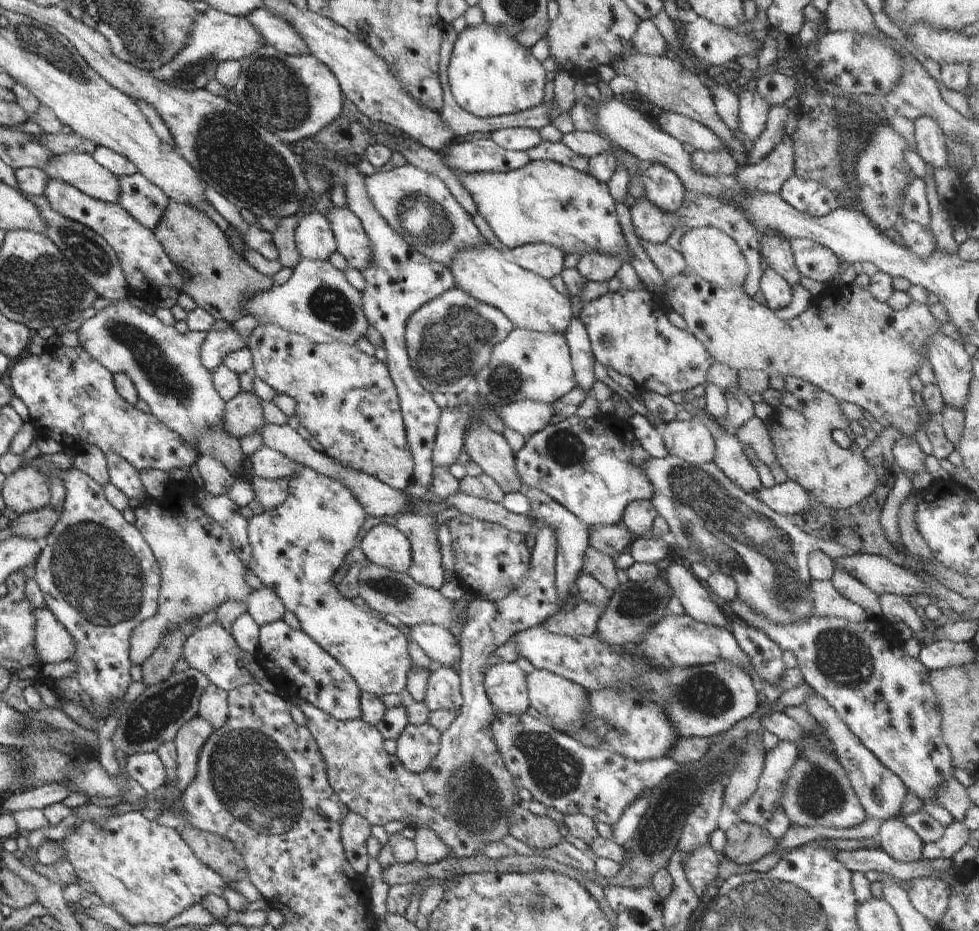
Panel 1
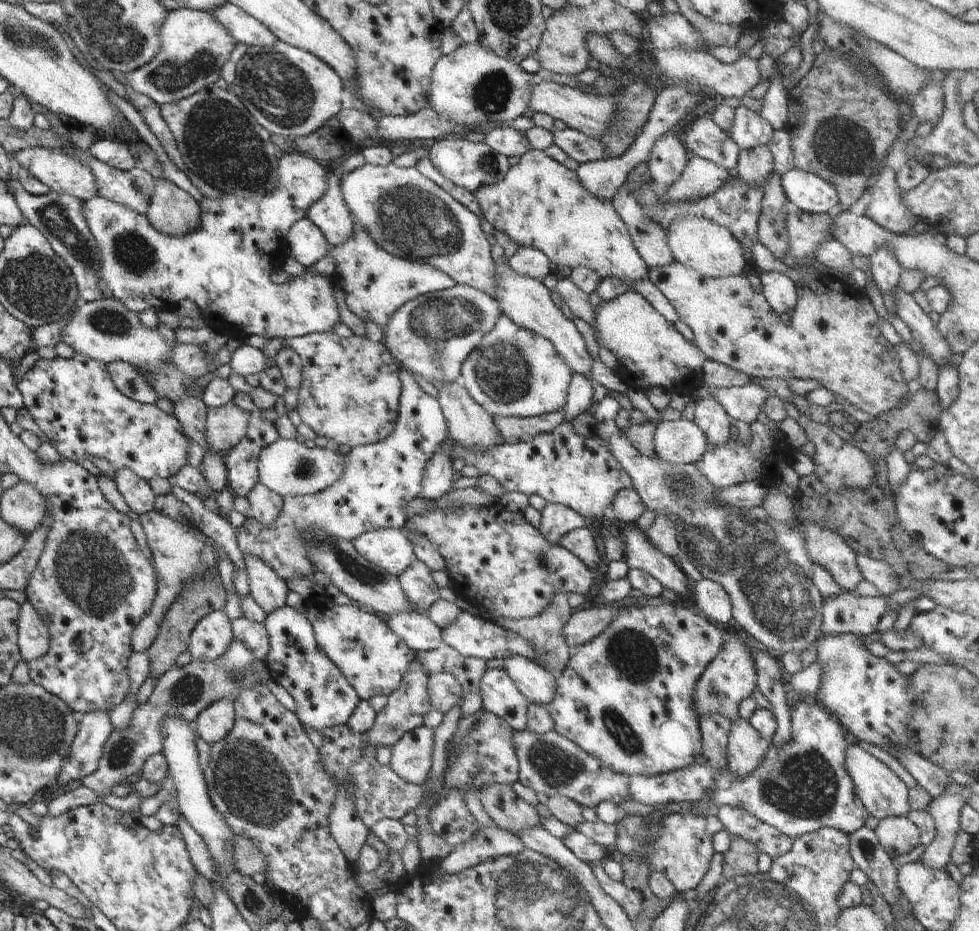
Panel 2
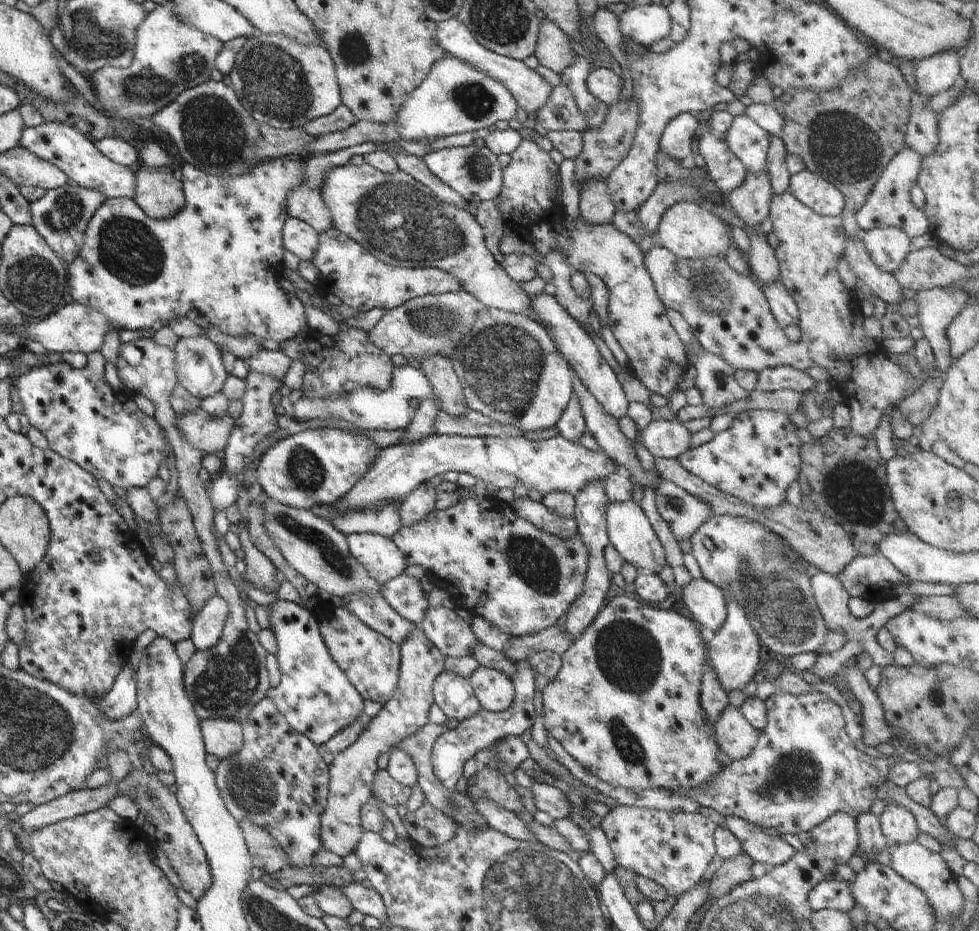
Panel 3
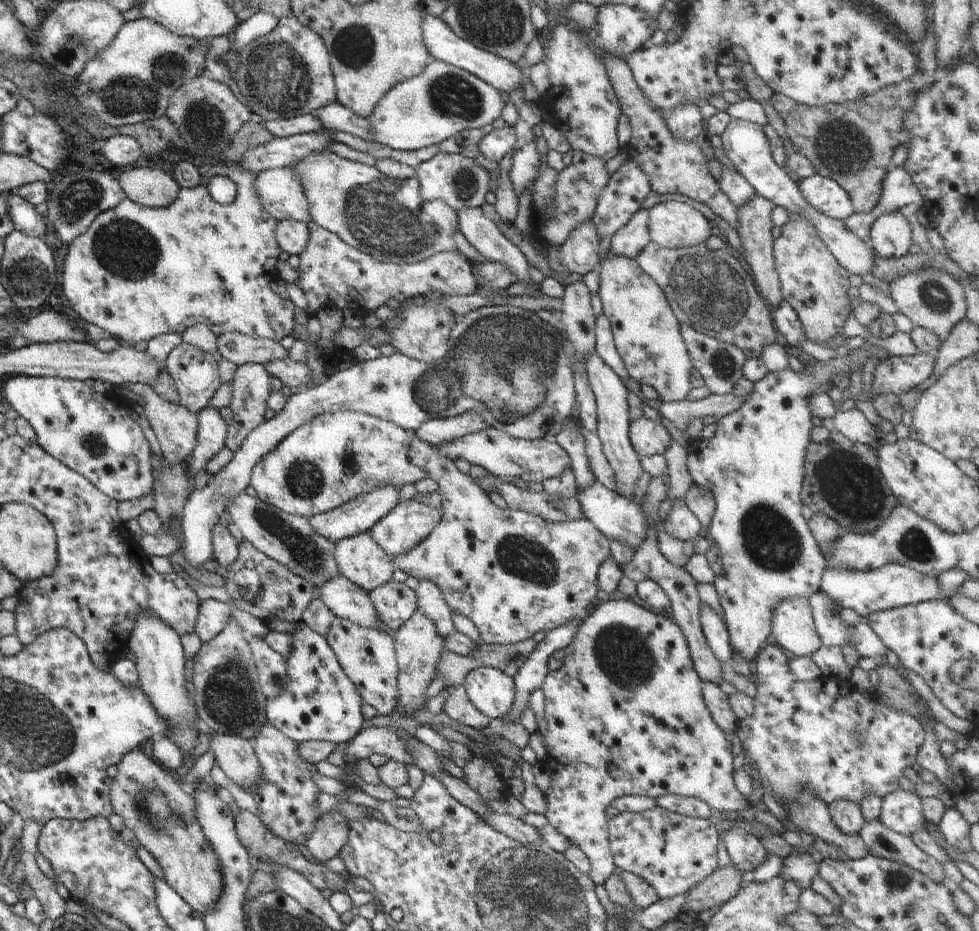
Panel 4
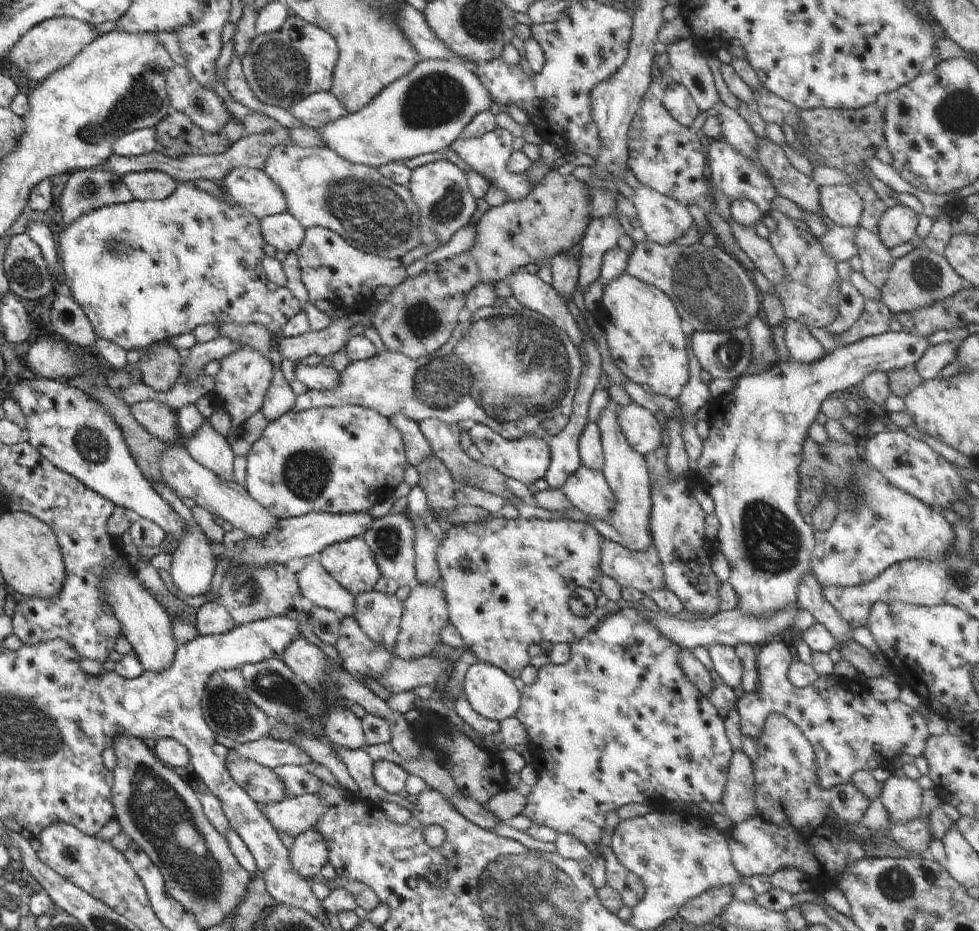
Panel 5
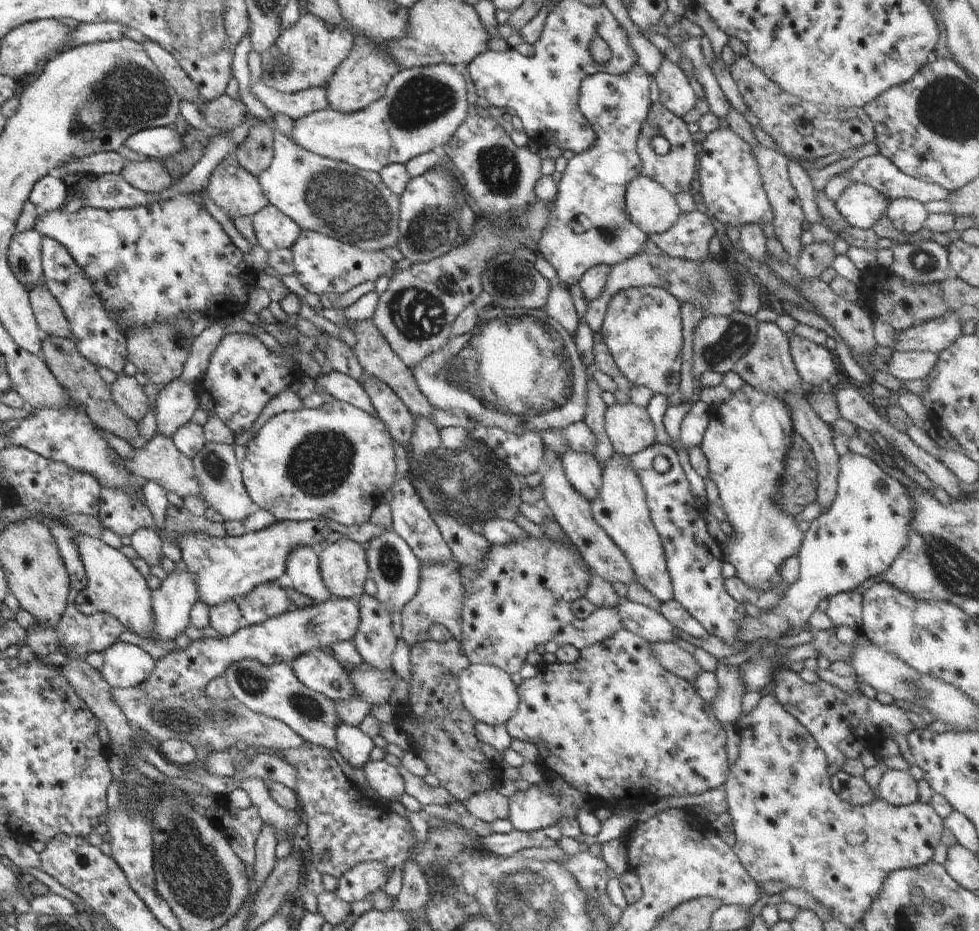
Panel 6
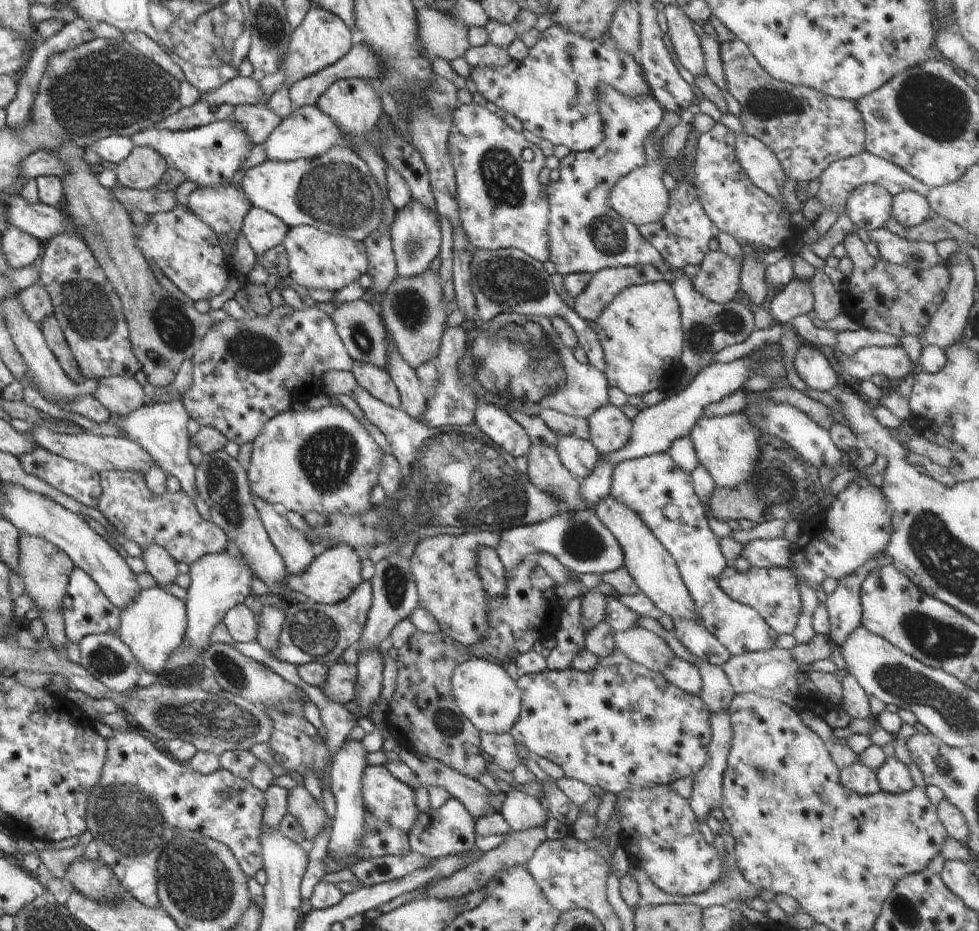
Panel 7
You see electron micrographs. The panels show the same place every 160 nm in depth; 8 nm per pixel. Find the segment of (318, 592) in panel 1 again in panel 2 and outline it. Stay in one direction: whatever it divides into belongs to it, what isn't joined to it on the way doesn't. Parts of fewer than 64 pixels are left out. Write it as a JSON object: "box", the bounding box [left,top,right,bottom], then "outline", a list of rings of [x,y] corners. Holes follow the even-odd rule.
{"box":[236,223,456,699],"outline":[[[356,223],[354,228],[353,240],[350,239],[343,245],[331,247],[329,254],[334,256],[336,272],[344,280],[346,306],[362,320],[372,320],[374,324],[378,324],[383,334],[383,343],[388,321],[396,310],[416,297],[451,289],[456,285],[456,281],[426,262],[390,254],[370,236],[360,223]],[[397,362],[401,395],[398,416],[394,432],[384,440],[373,445],[354,447],[352,450],[340,450],[343,456],[344,470],[334,484],[320,492],[299,497],[284,497],[281,513],[269,525],[258,525],[257,520],[248,516],[243,525],[236,530],[237,543],[244,555],[255,556],[269,566],[282,580],[294,578],[312,578],[319,576],[317,566],[309,559],[309,544],[305,543],[307,529],[317,529],[335,539],[352,542],[361,534],[371,530],[395,528],[401,529],[407,523],[403,508],[422,492],[422,477],[426,463],[438,450],[442,441],[448,440],[446,419],[438,401],[428,395],[416,383],[414,377]],[[361,606],[342,608],[336,618],[328,618],[326,612],[305,614],[312,625],[316,642],[326,656],[342,671],[361,699],[392,694],[409,671],[416,658],[412,650],[390,627],[383,616],[369,612]]]}

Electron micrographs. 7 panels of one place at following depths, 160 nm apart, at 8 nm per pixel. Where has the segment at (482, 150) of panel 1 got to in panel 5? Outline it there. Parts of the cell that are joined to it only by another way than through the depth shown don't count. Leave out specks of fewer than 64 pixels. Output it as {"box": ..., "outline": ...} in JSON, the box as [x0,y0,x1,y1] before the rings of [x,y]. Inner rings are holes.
{"box":[407,159,476,245],"outline":[[[448,159],[431,162],[415,168],[407,184],[419,208],[419,231],[421,245],[445,243],[456,234],[462,225],[468,225],[476,212],[476,198],[470,192],[467,173]]]}

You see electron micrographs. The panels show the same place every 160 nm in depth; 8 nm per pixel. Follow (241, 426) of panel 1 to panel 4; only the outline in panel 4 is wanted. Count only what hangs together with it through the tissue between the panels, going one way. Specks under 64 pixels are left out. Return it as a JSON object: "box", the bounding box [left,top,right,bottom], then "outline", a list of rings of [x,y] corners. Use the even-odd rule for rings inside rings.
{"box":[126,383,198,465],"outline":[[[131,383],[127,385],[126,396],[135,402],[137,396],[142,397],[146,401],[144,412],[148,418],[148,422],[156,434],[156,439],[160,444],[162,456],[166,462],[172,464],[185,465],[187,459],[192,454],[194,446],[196,446],[196,436],[198,435],[197,415],[192,414],[190,410],[186,410],[179,404],[161,399],[158,394],[145,383]]]}

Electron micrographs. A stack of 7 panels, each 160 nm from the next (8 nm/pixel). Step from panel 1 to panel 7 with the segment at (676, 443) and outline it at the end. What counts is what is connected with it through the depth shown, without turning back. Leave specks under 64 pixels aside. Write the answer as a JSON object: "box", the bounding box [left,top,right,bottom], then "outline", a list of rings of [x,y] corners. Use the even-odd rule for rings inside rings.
{"box":[588,404,630,454],"outline":[[[611,404],[588,416],[590,442],[599,454],[621,450],[630,440],[630,420],[621,408]]]}

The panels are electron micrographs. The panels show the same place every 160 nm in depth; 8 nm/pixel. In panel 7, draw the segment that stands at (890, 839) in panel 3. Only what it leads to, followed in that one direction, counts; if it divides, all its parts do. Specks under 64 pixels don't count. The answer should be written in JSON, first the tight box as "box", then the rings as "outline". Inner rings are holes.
{"box":[876,756,914,794],"outline":[[[888,756],[884,764],[877,769],[876,778],[883,792],[900,794],[914,788],[910,770],[896,756]]]}

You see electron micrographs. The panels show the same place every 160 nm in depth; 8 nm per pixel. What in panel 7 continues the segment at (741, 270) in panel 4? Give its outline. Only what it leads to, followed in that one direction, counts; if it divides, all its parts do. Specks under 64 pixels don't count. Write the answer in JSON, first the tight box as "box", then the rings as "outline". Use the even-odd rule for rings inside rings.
{"box":[573,265,670,321],"outline":[[[640,265],[634,267],[607,267],[591,276],[584,292],[575,298],[573,310],[584,321],[596,320],[614,298],[633,285],[646,282],[669,282],[670,275],[660,274],[654,266]]]}

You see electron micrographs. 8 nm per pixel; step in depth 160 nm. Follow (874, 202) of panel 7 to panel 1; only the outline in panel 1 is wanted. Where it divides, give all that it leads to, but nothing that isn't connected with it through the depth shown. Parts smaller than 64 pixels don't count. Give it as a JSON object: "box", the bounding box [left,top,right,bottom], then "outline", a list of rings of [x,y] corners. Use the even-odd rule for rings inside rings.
{"box":[778,175,841,217],"outline":[[[797,175],[784,182],[778,195],[796,210],[814,217],[826,216],[837,210],[839,199],[841,199],[824,184],[820,184],[816,180],[800,178]]]}

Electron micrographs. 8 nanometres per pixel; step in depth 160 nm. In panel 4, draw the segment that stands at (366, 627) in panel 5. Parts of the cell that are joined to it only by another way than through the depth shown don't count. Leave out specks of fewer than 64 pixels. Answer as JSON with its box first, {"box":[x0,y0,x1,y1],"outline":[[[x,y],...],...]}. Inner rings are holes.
{"box":[368,582,418,633],"outline":[[[388,582],[368,592],[369,600],[378,612],[378,620],[396,633],[418,608],[415,592],[405,583]]]}

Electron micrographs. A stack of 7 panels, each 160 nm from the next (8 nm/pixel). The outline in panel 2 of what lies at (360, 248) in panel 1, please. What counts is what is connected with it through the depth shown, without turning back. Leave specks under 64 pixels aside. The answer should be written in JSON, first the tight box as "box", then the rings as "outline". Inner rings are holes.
{"box":[307,164,354,247],"outline":[[[342,164],[327,170],[327,191],[307,210],[307,216],[322,231],[332,247],[343,245],[354,236],[353,214],[344,200],[336,171]]]}

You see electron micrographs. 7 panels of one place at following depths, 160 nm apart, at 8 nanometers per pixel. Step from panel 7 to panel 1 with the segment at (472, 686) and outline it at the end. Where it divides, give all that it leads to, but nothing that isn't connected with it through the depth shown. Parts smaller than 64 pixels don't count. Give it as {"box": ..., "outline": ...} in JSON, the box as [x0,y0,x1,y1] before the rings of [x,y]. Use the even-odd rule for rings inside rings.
{"box":[483,662,529,716],"outline":[[[504,662],[490,666],[485,671],[483,686],[494,709],[502,714],[516,716],[526,713],[529,704],[526,674],[515,662]]]}

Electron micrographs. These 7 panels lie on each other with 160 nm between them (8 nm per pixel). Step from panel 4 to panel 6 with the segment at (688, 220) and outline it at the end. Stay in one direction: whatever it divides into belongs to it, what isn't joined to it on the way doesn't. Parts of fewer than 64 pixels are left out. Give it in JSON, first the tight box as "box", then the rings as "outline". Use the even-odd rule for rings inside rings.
{"box":[624,174,681,234],"outline":[[[640,174],[626,186],[624,194],[628,218],[646,234],[661,234],[670,230],[681,210],[675,197],[652,178]]]}

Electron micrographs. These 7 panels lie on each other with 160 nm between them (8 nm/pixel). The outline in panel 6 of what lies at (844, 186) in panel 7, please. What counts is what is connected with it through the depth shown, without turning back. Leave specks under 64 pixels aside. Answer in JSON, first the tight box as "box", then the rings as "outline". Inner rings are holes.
{"box":[840,155,950,203],"outline":[[[873,155],[858,160],[849,170],[840,173],[850,182],[869,183],[871,188],[892,199],[908,198],[920,203],[946,201],[950,191],[903,174],[884,156]]]}

